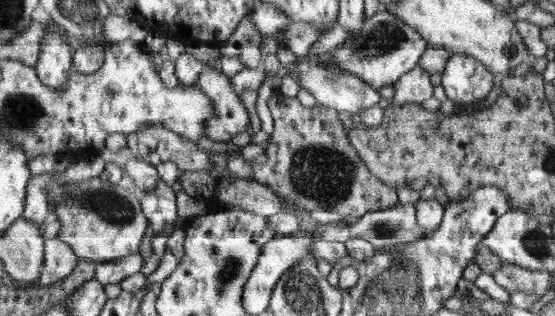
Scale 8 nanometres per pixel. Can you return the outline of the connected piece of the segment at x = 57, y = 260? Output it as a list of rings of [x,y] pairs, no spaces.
[[[62,238],[45,239],[45,262],[39,281],[49,286],[58,280],[65,280],[78,265],[79,257]]]

